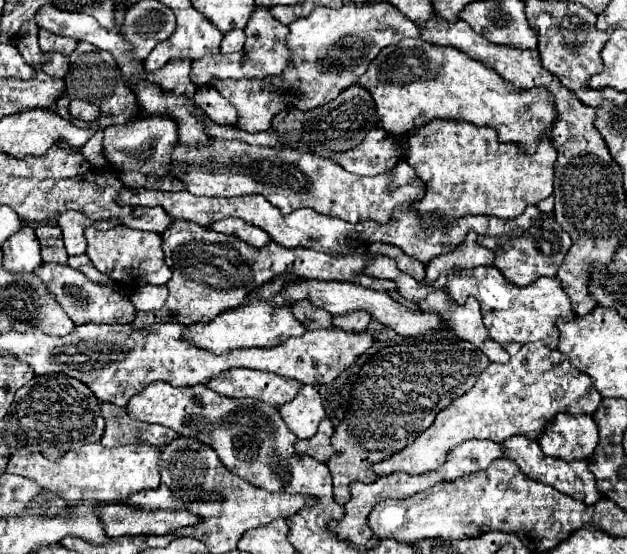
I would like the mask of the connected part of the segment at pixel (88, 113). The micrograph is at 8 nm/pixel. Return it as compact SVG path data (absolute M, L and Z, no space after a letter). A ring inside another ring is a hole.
M79 99L71 101L69 111L74 119L85 122L93 122L100 115L100 109L97 105Z

